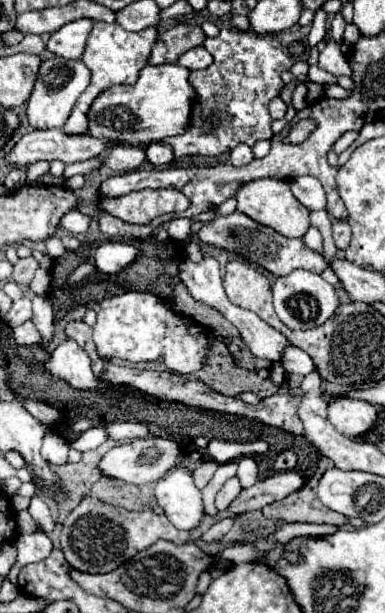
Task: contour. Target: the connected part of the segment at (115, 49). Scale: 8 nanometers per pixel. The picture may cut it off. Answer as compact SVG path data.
M94 22L92 32L88 34L88 44L86 44L86 52L82 56L82 62L90 68L92 72L92 82L90 86L82 92L82 96L78 98L78 102L74 104L74 110L68 118L68 122L64 124L66 134L84 134L86 126L88 126L88 118L86 112L90 108L90 104L94 102L94 98L114 86L114 84L136 84L138 80L138 72L148 64L150 58L150 50L154 48L154 42L158 40L158 30L156 28L146 28L142 32L128 32L124 30L120 24L106 24L106 22Z

